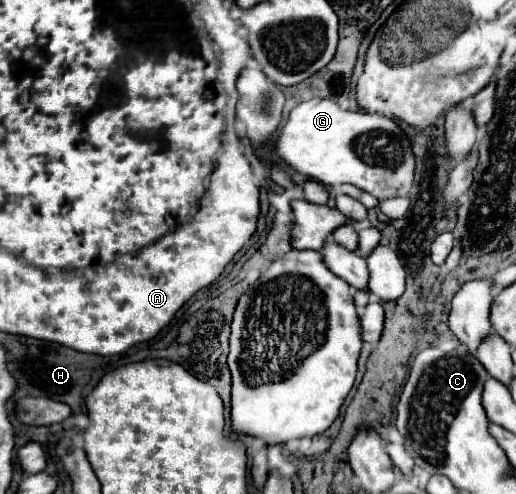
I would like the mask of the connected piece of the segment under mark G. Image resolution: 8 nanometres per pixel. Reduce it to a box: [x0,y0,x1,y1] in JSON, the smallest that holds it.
[277,98,415,202]

